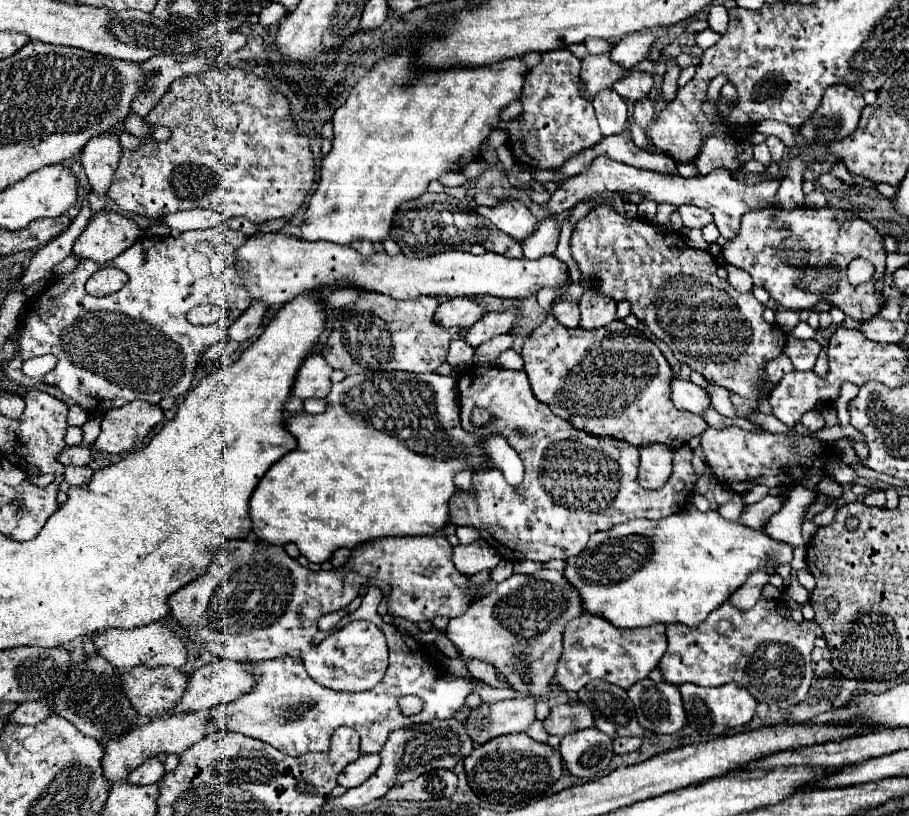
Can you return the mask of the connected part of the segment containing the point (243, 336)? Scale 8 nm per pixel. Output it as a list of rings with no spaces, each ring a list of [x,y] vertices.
[[[249,306],[229,328],[229,336],[231,340],[235,342],[245,342],[249,338],[255,336],[261,320],[263,320],[263,314],[265,314],[267,306]]]

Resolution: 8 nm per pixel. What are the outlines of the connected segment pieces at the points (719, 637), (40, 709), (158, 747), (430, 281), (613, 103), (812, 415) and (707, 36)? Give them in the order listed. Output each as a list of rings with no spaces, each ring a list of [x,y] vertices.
[[[761,598],[751,610],[735,610],[729,602],[719,606],[719,610],[713,610],[705,622],[699,626],[683,626],[683,624],[669,624],[667,626],[667,640],[669,648],[663,654],[659,668],[663,672],[663,678],[671,684],[685,684],[693,682],[699,686],[723,686],[729,682],[735,682],[751,692],[753,698],[759,702],[767,702],[771,710],[785,710],[793,704],[799,704],[805,700],[807,690],[811,686],[813,678],[813,660],[811,650],[815,638],[823,636],[823,630],[815,622],[793,622],[789,608],[781,600],[765,600]]]
[[[41,700],[39,702],[23,702],[17,706],[17,710],[13,714],[9,714],[5,718],[5,724],[9,724],[9,722],[13,722],[13,724],[37,724],[47,716],[51,716],[49,708]]]
[[[209,710],[207,712],[185,712],[185,714],[169,714],[163,718],[153,718],[151,722],[135,726],[127,736],[115,738],[115,742],[109,742],[103,754],[103,776],[107,782],[125,782],[127,776],[147,758],[157,756],[161,752],[167,754],[181,754],[183,750],[191,748],[195,742],[199,742],[211,726]]]
[[[281,232],[255,234],[247,238],[235,252],[235,270],[251,300],[263,300],[267,306],[281,306],[305,290],[321,284],[345,282],[345,286],[365,288],[369,292],[389,294],[397,300],[413,300],[419,296],[451,298],[451,296],[499,296],[499,298],[529,298],[541,288],[563,288],[571,284],[569,268],[555,254],[545,254],[535,260],[507,258],[503,254],[485,252],[475,256],[471,252],[443,252],[431,258],[391,258],[375,254],[371,258],[359,256],[351,246],[331,242],[303,242],[301,238]]]
[[[613,89],[598,92],[593,100],[593,108],[603,136],[619,134],[627,124],[627,104]]]
[[[809,410],[807,414],[803,414],[803,418],[799,420],[809,432],[817,432],[825,426],[825,420],[823,420],[823,414],[819,410]]]
[[[705,28],[703,32],[697,34],[697,44],[699,44],[699,48],[705,50],[705,48],[711,48],[713,44],[717,44],[719,38],[721,38],[719,32],[715,32],[715,30],[711,30],[711,28]]]

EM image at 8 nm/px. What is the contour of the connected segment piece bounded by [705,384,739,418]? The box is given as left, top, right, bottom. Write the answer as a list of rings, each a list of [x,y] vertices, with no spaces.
[[[707,384],[705,390],[711,394],[711,404],[713,404],[713,408],[715,408],[719,414],[723,414],[723,416],[727,416],[727,418],[739,418],[739,412],[737,412],[737,408],[733,406],[733,402],[731,402],[731,398],[729,398],[729,392],[727,392],[725,388],[715,386],[715,384]]]

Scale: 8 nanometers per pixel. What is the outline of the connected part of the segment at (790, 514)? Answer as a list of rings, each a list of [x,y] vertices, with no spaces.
[[[795,484],[789,490],[785,506],[769,518],[769,522],[765,524],[763,530],[771,538],[783,540],[789,546],[805,544],[805,540],[801,536],[801,524],[803,524],[807,510],[811,508],[811,504],[817,502],[819,496],[821,496],[821,492],[817,488],[805,488],[803,484]]]

